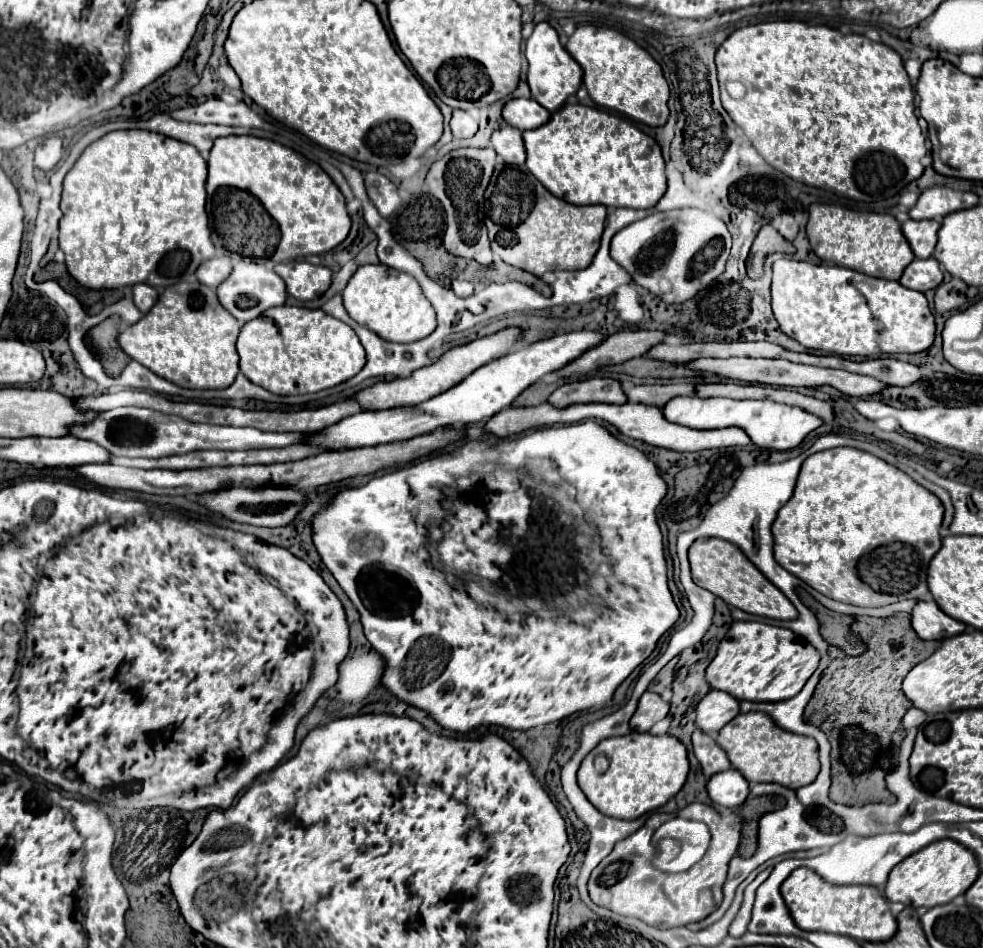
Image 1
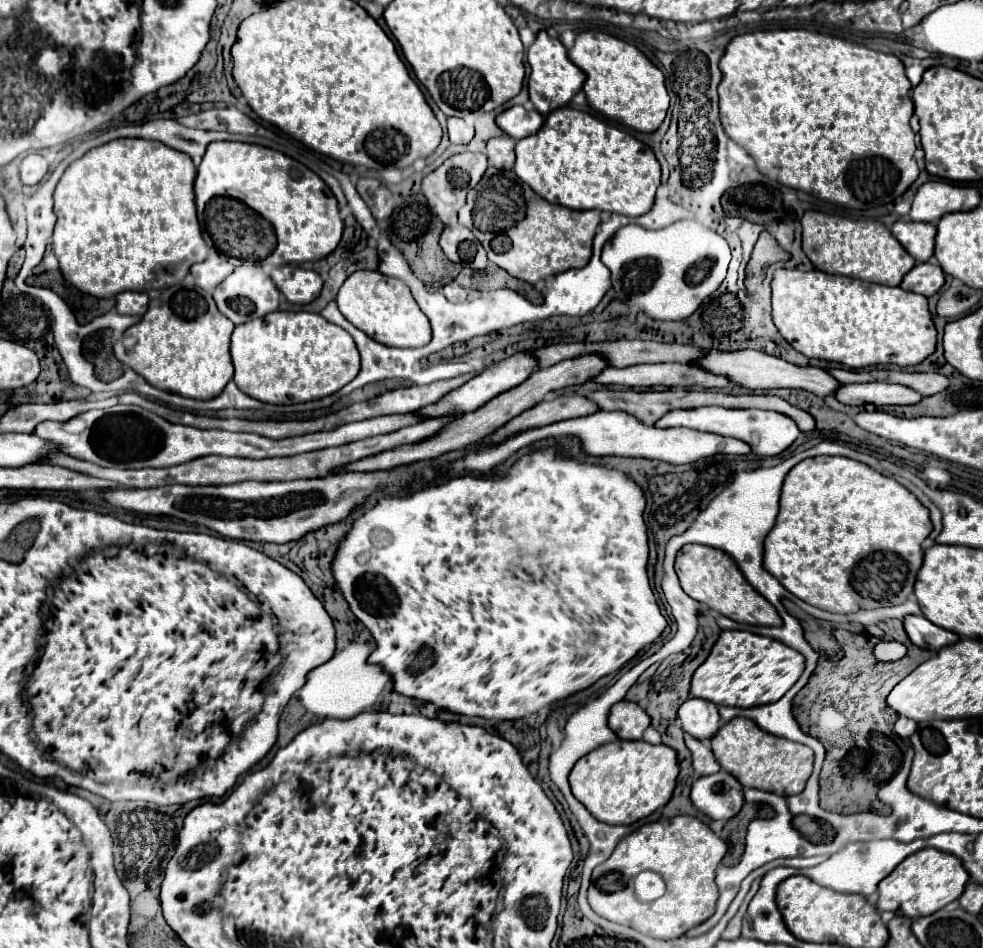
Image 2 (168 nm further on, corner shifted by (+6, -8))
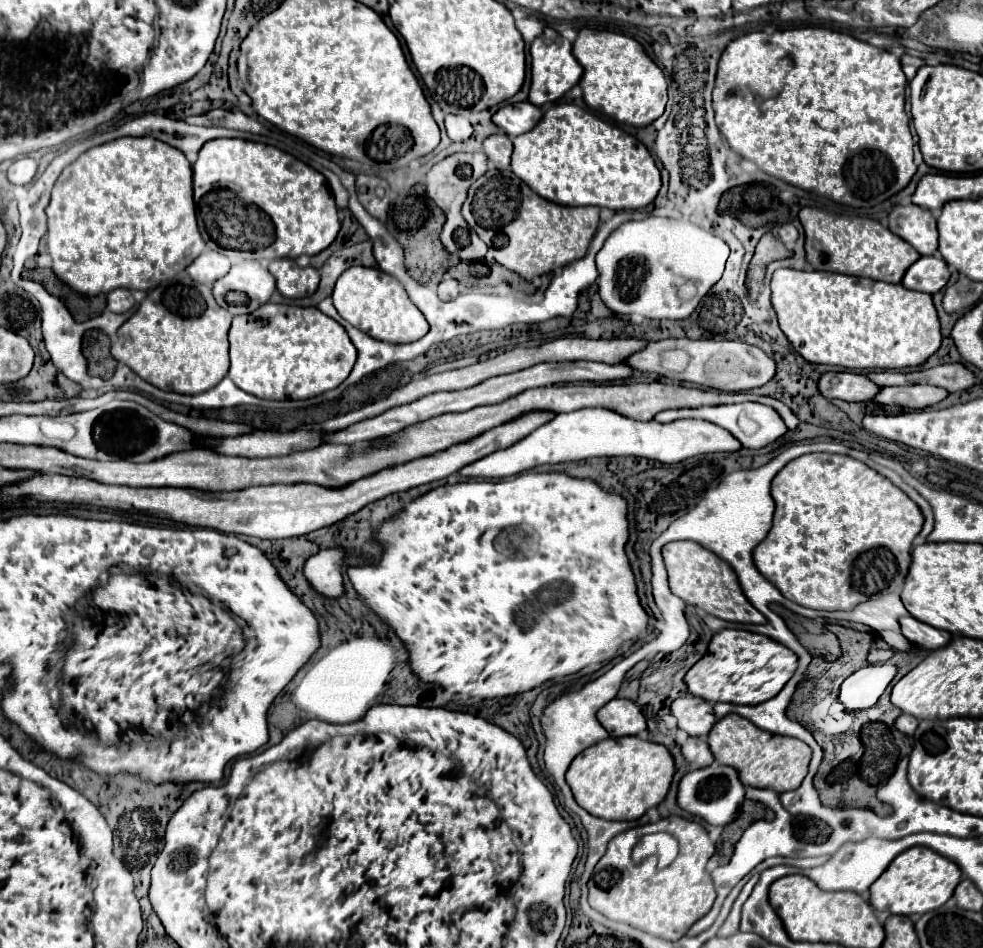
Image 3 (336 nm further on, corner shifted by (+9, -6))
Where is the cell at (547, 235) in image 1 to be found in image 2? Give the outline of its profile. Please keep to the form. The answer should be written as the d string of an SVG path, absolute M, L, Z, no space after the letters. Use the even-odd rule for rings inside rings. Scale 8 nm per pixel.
M532 201L528 205L528 217L516 225L516 229L508 229L508 233L474 233L482 247L488 253L488 259L496 263L500 269L508 271L512 277L522 279L526 283L538 283L550 275L560 271L584 267L592 253L592 239L600 225L600 211L572 211L554 203Z

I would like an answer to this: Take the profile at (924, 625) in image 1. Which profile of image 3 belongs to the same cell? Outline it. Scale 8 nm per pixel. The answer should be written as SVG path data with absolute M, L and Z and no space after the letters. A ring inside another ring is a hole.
M905 615L899 619L899 625L901 625L901 633L917 647L923 647L923 649L939 649L943 647L951 633L947 631L941 631L941 629L935 629L927 623L921 623L917 619L913 619L911 615Z

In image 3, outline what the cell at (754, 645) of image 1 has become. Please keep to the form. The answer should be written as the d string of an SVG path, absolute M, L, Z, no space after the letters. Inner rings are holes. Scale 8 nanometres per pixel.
M723 629L709 641L707 653L687 671L685 683L689 693L713 703L759 705L773 699L797 669L797 655L785 645L751 631Z

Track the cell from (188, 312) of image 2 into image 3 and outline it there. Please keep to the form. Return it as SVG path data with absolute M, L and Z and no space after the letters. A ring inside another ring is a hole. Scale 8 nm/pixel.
M183 271L181 275L161 283L159 287L147 293L145 301L137 307L137 311L119 327L119 339L117 343L111 345L111 355L159 389L197 395L213 389L227 375L229 369L227 331L231 325L231 317L233 315L229 315L229 311L215 303L209 285L189 279L189 275Z

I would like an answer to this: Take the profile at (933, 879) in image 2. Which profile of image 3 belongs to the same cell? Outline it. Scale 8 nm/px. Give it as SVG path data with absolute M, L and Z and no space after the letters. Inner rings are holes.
M913 847L897 855L883 875L871 885L871 905L877 911L891 911L895 915L923 915L949 901L957 883L961 881L959 867L927 847Z

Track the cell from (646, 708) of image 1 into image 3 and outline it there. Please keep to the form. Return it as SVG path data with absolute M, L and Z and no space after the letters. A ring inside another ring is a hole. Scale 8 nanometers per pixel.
M611 699L599 709L597 719L613 737L637 735L647 729L641 709L629 699Z

